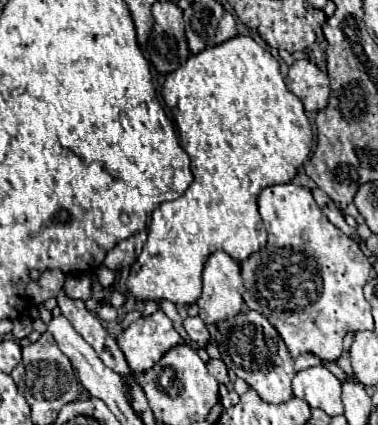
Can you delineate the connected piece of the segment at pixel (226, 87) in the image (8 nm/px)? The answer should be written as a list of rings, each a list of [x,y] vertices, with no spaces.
[[[237,35],[237,37],[231,37],[215,47],[209,47],[193,57],[187,59],[187,63],[183,67],[179,67],[177,71],[173,71],[171,75],[167,75],[165,83],[163,83],[163,89],[161,89],[161,95],[165,99],[165,103],[171,107],[171,111],[175,113],[175,123],[177,123],[177,129],[179,129],[179,137],[181,137],[181,147],[185,149],[185,153],[189,155],[191,159],[191,173],[193,173],[193,183],[189,185],[189,189],[175,201],[165,201],[161,203],[155,211],[153,211],[153,219],[151,219],[151,225],[149,225],[149,237],[147,237],[147,243],[143,245],[143,251],[141,255],[137,257],[137,261],[133,263],[131,267],[131,275],[129,275],[129,291],[135,295],[135,299],[141,299],[141,301],[161,301],[161,299],[169,299],[171,303],[181,303],[181,305],[191,305],[199,299],[201,295],[201,271],[203,271],[203,265],[205,265],[205,259],[217,251],[217,249],[223,249],[225,253],[229,253],[235,261],[243,261],[247,259],[251,253],[259,251],[265,243],[267,243],[267,233],[265,233],[265,227],[263,227],[263,221],[261,221],[261,215],[257,209],[257,195],[261,189],[265,189],[267,185],[277,185],[277,183],[289,183],[299,167],[307,161],[309,153],[311,153],[311,141],[313,141],[313,131],[311,131],[311,123],[305,115],[305,109],[303,109],[303,103],[287,89],[285,81],[283,81],[283,75],[279,71],[279,63],[277,59],[263,47],[259,45],[253,37],[249,35]]]

